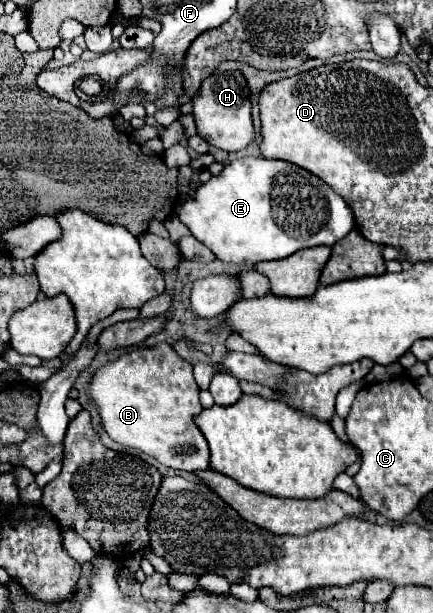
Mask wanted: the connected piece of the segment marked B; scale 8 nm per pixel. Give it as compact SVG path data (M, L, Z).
M161 342L155 348L139 348L129 354L123 354L117 362L103 366L89 384L91 398L97 404L97 412L101 414L103 426L107 434L123 444L133 446L153 458L157 458L163 466L175 470L207 470L209 468L209 448L201 430L195 426L193 418L203 410L199 404L199 386L193 378L193 366L181 360L175 350Z

